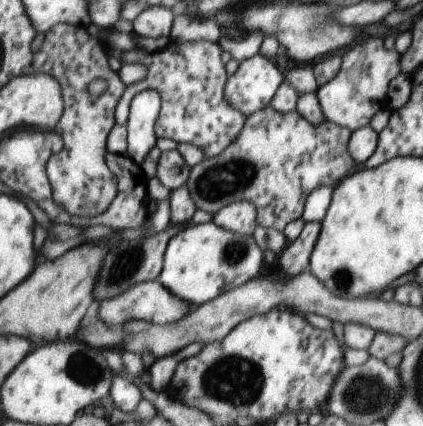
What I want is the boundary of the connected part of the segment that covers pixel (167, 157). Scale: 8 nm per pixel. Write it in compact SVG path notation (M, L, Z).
M175 149L161 153L154 177L165 188L173 191L176 188L181 188L189 179L190 174L191 168L186 165L180 153Z

